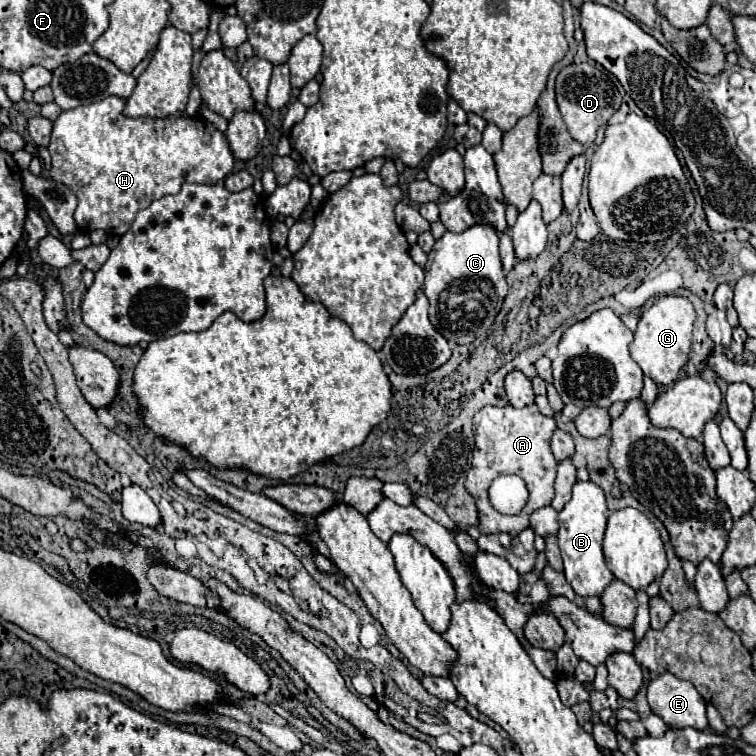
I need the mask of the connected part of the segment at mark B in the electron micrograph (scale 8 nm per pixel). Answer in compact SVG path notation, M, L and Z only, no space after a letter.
M577 481L571 501L559 511L559 547L565 563L565 577L581 597L601 595L614 579L603 557L603 535L607 527L607 501L603 489L593 481Z

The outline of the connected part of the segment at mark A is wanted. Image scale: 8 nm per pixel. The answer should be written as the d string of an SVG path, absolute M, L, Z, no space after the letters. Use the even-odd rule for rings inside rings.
M511 405L505 407L483 407L473 417L473 435L475 435L475 449L473 449L473 463L467 473L465 489L475 497L477 511L479 511L479 529L483 533L511 533L519 535L523 529L529 527L529 515L545 505L551 505L555 491L555 473L557 461L551 453L549 439L555 431L555 419L545 417L539 413L537 405L527 405L523 409L515 409ZM515 473L525 479L529 489L529 501L525 505L525 515L499 515L489 499L487 489L497 475Z

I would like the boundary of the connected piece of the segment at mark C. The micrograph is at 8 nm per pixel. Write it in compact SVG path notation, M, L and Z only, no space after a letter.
M483 223L471 225L463 233L445 231L427 255L423 291L431 303L429 319L447 341L469 345L487 333L507 295L505 273L499 259L499 231Z

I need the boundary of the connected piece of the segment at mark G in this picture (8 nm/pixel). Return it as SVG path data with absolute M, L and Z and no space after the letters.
M663 295L649 305L641 317L631 343L631 357L639 363L645 375L649 375L657 385L669 385L677 379L681 367L687 363L691 353L691 333L693 333L695 309L687 297Z

